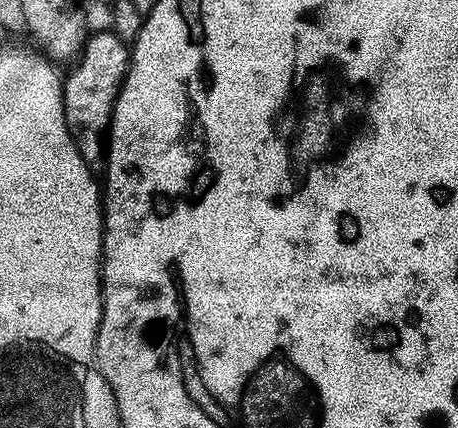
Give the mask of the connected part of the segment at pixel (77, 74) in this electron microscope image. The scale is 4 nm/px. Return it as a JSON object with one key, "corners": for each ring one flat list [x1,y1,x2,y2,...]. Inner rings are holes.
{"corners":[[106,31,88,38,73,71,64,78,61,94,65,108,65,122,71,131,73,141,79,147,83,159,91,167,97,167,105,160,107,152,106,133,113,122,113,108,121,90,121,84,129,70,131,49,116,33]]}

